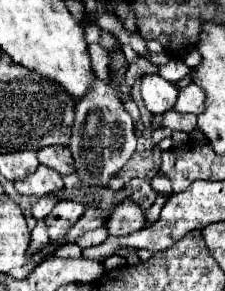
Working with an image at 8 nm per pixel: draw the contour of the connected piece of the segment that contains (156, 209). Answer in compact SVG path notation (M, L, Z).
M158 196L158 198L156 198L156 202L152 204L152 208L148 208L148 210L146 210L146 224L144 224L144 226L150 226L152 222L156 222L156 220L158 220L158 214L160 214L160 210L162 210L164 202L166 202L166 198L164 198L164 196Z

